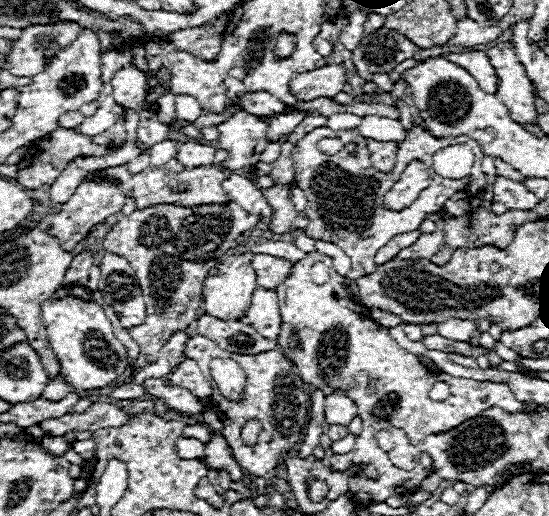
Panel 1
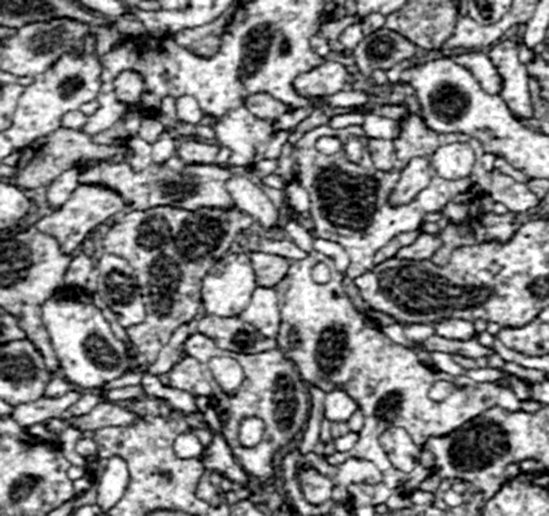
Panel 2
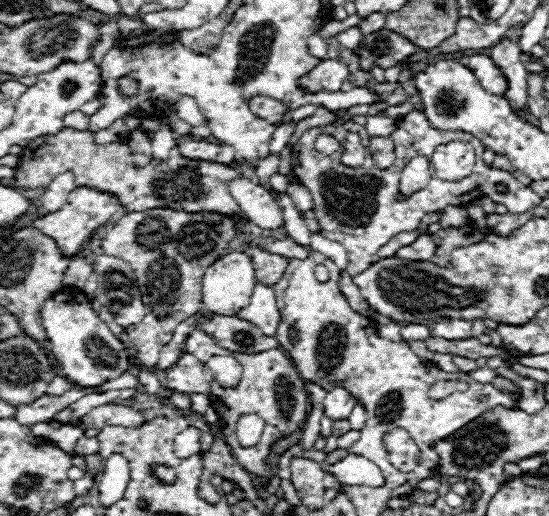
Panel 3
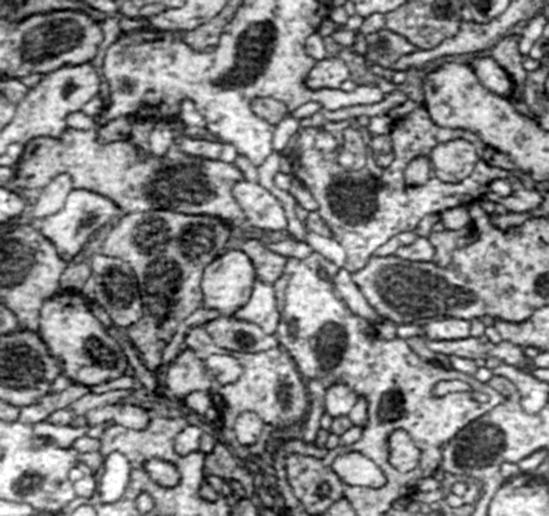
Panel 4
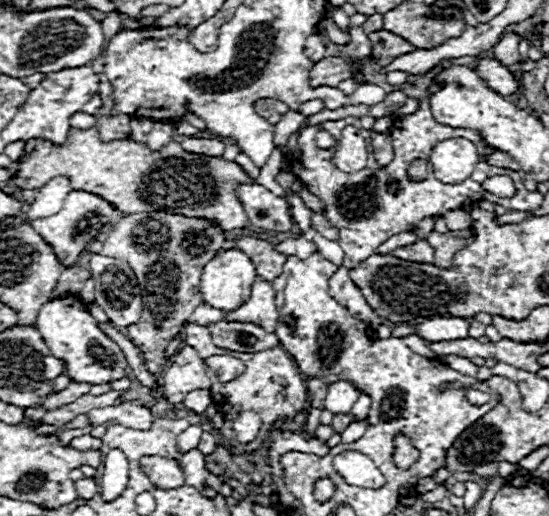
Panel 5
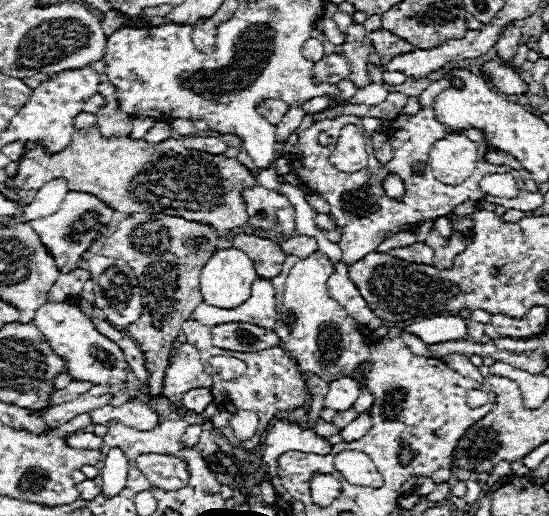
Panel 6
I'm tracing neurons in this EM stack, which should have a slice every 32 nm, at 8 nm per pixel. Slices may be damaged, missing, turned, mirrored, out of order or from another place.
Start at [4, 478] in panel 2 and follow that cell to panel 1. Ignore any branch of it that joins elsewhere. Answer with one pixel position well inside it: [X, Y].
[17, 483]

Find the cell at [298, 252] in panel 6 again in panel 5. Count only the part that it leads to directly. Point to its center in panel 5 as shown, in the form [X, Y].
[301, 248]

